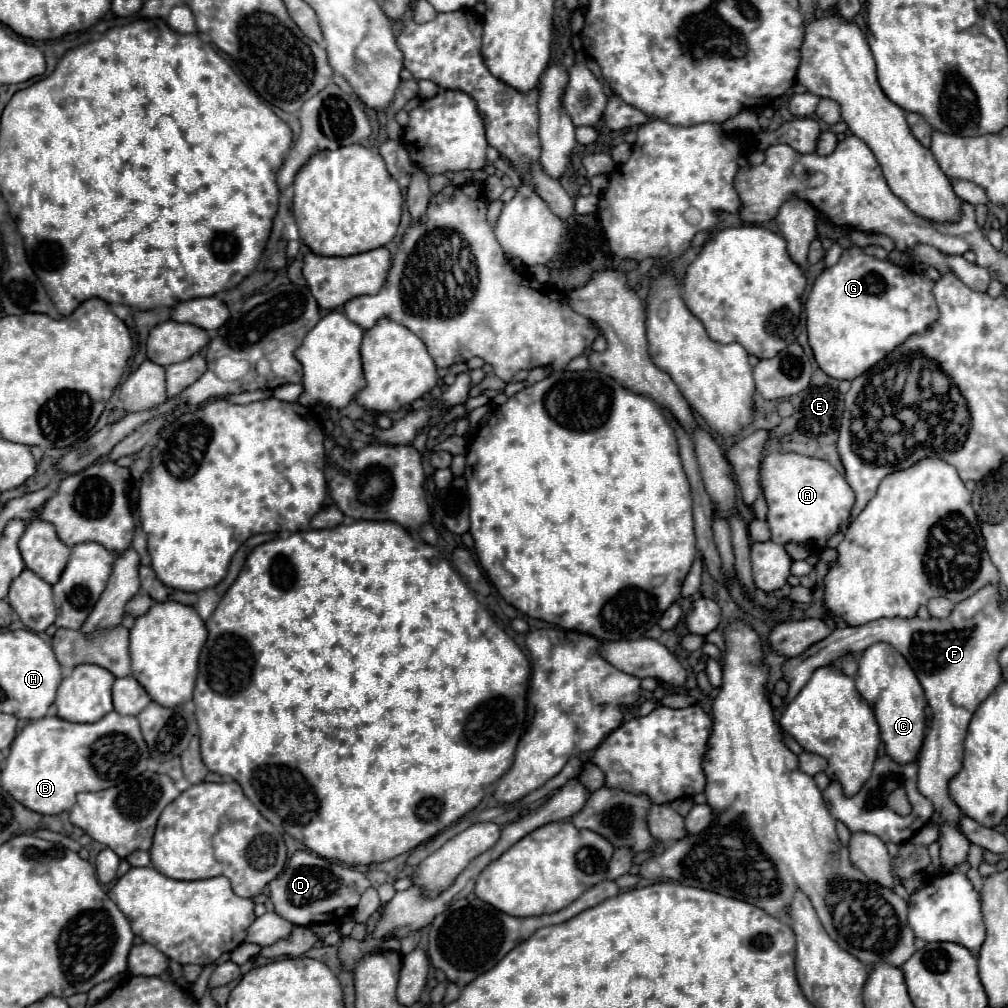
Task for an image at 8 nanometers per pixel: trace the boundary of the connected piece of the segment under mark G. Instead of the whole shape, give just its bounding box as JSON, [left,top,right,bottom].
[806,246,938,380]

